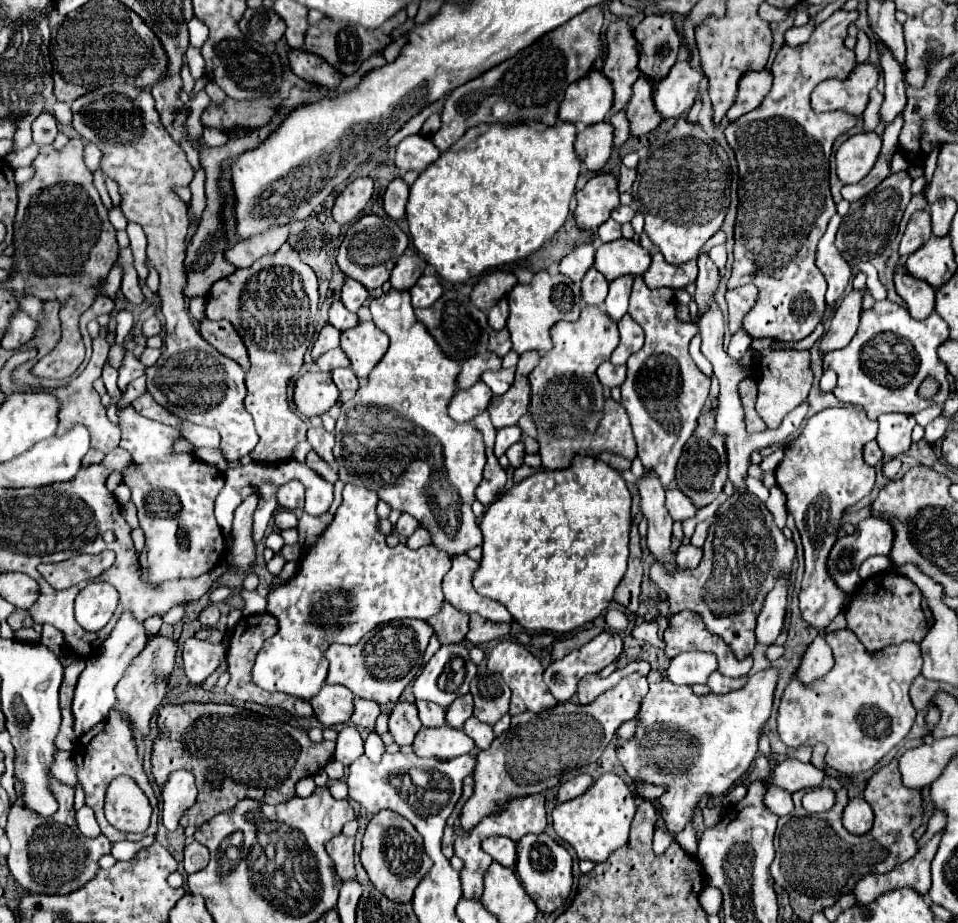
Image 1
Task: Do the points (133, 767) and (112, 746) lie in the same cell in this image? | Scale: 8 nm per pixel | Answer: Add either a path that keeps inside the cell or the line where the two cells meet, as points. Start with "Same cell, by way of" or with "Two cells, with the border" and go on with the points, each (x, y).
Same cell, by way of (124, 757)

